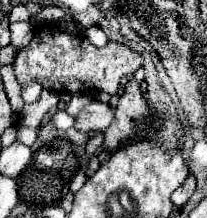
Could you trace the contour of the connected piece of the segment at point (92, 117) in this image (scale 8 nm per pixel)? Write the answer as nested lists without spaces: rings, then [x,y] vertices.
[[[93,100],[85,112],[81,112],[77,116],[77,124],[75,128],[79,132],[89,132],[89,130],[95,130],[95,132],[105,132],[111,122],[115,118],[115,108],[111,108],[109,104],[105,102],[99,102],[99,100]]]

